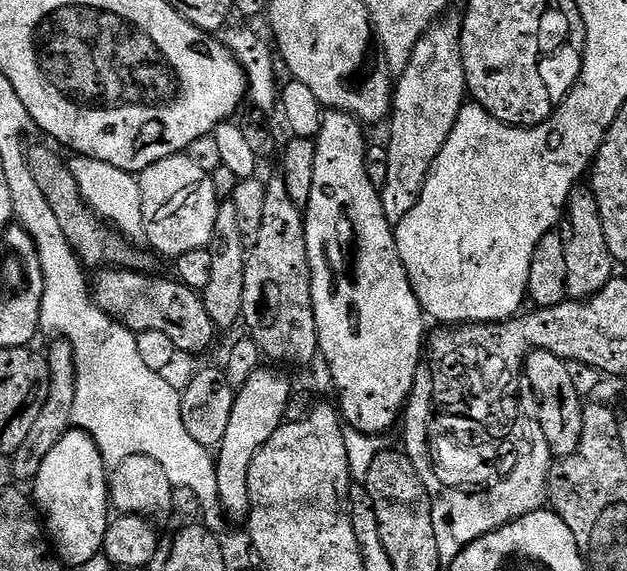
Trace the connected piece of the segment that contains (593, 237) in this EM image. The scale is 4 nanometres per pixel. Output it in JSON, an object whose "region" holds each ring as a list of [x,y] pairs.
{"region":[[[576,186],[571,190],[571,197],[568,200],[567,220],[571,222],[571,234],[563,243],[565,250],[565,270],[567,295],[572,300],[590,299],[593,293],[599,292],[611,279],[611,259],[608,254],[608,244],[605,242],[603,223],[600,220],[599,207],[596,198],[590,187]]]}

